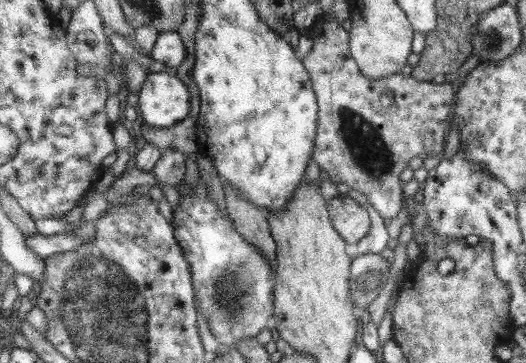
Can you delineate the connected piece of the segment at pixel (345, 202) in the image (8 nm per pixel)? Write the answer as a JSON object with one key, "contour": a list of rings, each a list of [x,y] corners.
{"contour":[[[338,194],[328,201],[331,221],[348,244],[357,244],[370,229],[368,211],[347,194]]]}

